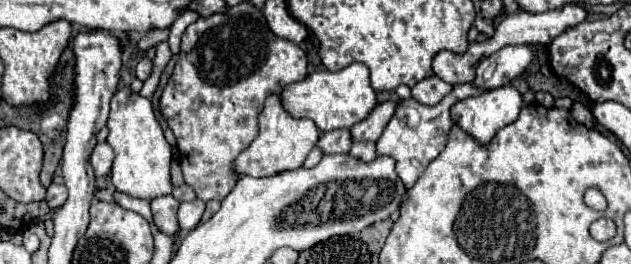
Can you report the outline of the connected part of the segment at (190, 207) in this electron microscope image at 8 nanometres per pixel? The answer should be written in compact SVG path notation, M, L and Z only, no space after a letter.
M194 200L194 202L182 202L178 208L178 222L182 230L192 230L194 226L198 226L202 212L204 212L204 202L202 200Z

